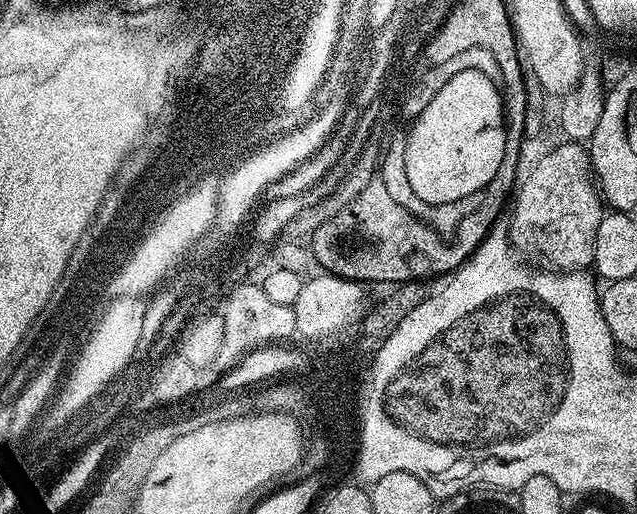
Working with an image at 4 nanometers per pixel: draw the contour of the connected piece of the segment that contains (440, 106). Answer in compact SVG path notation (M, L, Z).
M463 67L414 118L415 126L409 129L405 147L405 175L409 179L409 187L413 187L415 194L425 199L425 203L453 203L457 199L465 199L465 195L483 193L493 175L497 175L497 167L501 167L501 159L505 155L506 125L501 89L494 83L481 70Z

